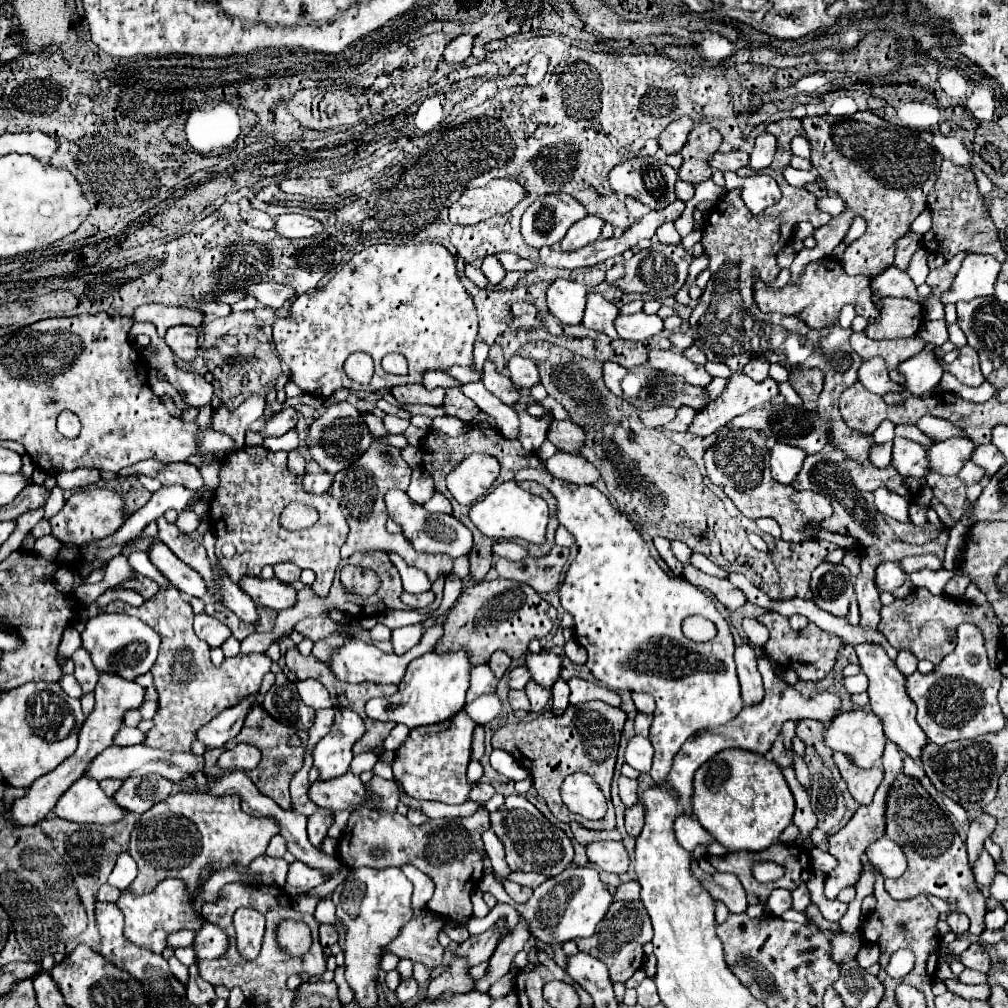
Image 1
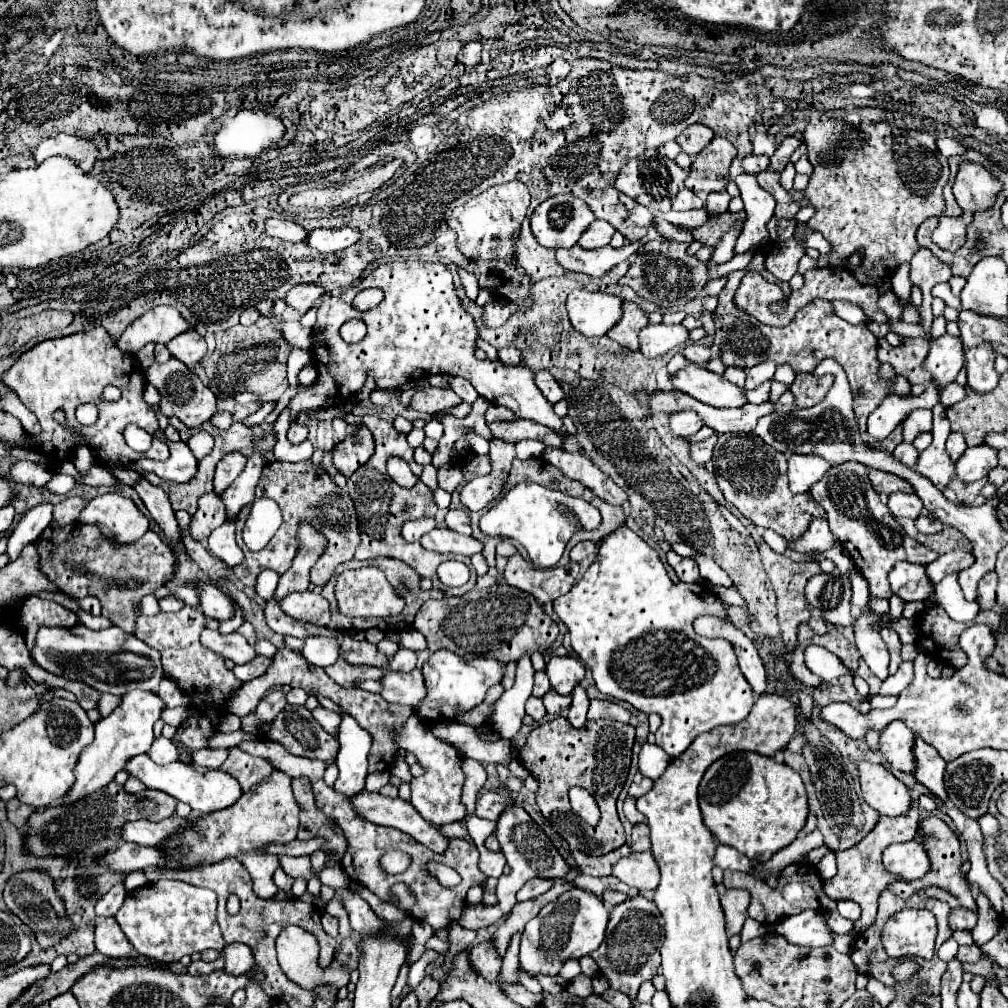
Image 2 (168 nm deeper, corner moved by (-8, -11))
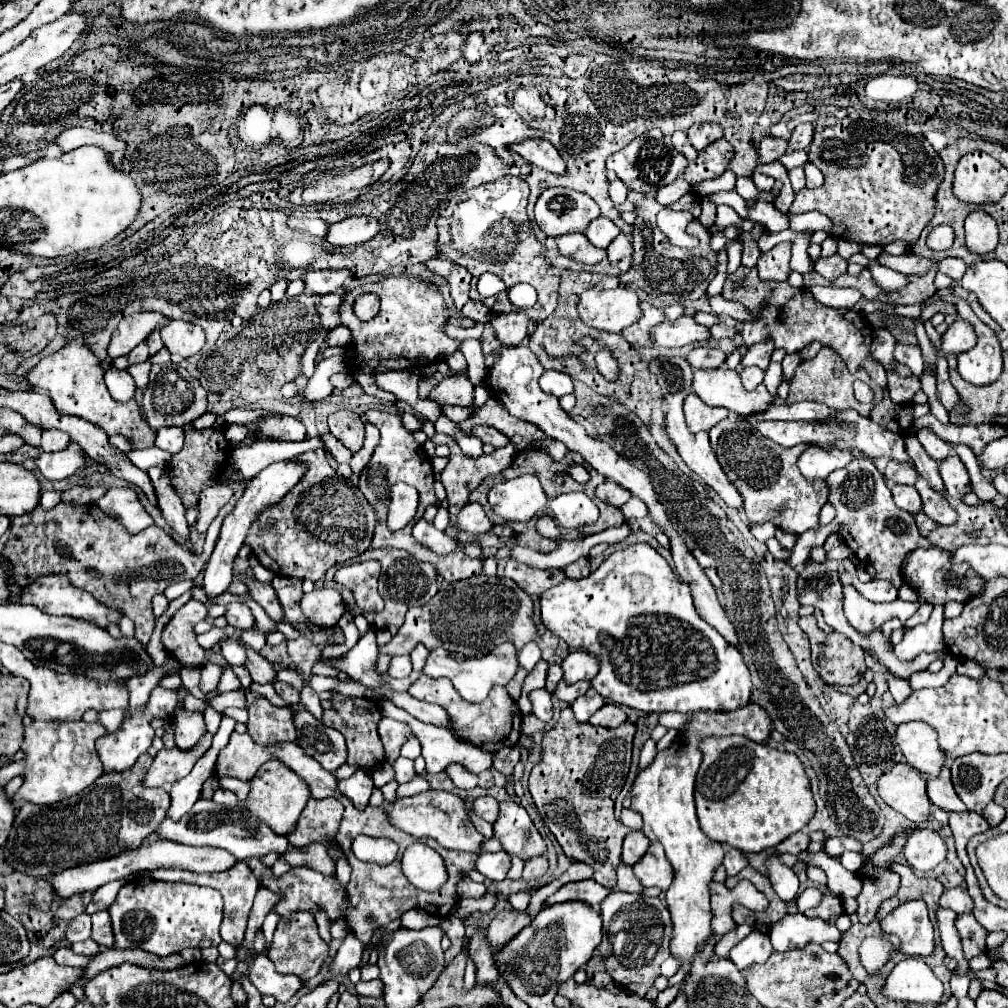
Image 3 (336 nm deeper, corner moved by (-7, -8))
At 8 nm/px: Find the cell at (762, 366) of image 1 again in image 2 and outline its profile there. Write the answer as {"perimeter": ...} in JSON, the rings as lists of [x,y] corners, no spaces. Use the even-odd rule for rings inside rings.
{"perimeter":[[[764,361],[764,363],[758,363],[756,367],[748,369],[748,373],[746,373],[746,389],[756,389],[764,381],[772,379],[774,377],[774,369],[776,369],[776,365],[772,361]]]}

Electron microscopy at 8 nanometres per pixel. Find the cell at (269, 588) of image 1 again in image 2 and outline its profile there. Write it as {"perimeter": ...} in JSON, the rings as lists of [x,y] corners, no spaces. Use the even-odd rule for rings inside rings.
{"perimeter":[[[304,591],[304,593],[290,593],[288,597],[284,597],[280,601],[282,611],[286,611],[286,615],[304,621],[304,623],[312,623],[318,627],[328,627],[330,623],[330,603],[312,591]]]}

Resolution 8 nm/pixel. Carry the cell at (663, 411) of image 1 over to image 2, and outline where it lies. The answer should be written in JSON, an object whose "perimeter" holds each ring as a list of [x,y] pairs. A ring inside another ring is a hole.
{"perimeter":[[[676,411],[672,417],[670,417],[670,427],[674,431],[674,435],[680,435],[680,437],[690,437],[694,435],[696,431],[700,431],[704,427],[702,419],[698,419],[698,413],[696,411]]]}

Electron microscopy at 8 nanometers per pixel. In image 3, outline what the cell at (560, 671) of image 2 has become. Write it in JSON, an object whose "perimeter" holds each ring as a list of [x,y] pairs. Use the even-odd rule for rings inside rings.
{"perimeter":[[[573,650],[567,658],[561,662],[563,668],[563,680],[567,684],[579,682],[579,680],[591,680],[599,672],[599,664],[595,656],[589,656],[589,652]]]}

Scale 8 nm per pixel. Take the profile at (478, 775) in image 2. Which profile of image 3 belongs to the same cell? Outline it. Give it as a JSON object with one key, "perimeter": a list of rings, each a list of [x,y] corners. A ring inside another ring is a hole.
{"perimeter":[[[427,790],[409,798],[397,798],[391,804],[383,806],[389,822],[415,836],[415,838],[433,838],[437,840],[443,848],[451,848],[451,850],[465,850],[465,852],[479,852],[481,842],[485,840],[473,826],[469,810],[465,806],[465,800],[457,794],[451,792],[443,792],[443,790]]]}

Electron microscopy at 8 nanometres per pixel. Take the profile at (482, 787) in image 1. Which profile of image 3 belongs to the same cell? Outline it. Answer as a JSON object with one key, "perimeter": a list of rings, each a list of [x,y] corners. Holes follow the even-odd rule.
{"perimeter":[[[481,796],[473,802],[473,812],[487,820],[487,822],[495,822],[497,820],[497,814],[499,814],[499,802],[493,798],[493,796]]]}

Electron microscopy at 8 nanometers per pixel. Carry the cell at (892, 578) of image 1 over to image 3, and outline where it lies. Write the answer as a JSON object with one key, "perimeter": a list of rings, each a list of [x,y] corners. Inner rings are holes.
{"perimeter":[[[917,548],[907,554],[903,564],[903,580],[929,604],[945,604],[949,600],[965,602],[969,596],[975,596],[983,584],[983,580],[973,576],[965,564],[949,564],[949,554],[939,548]]]}

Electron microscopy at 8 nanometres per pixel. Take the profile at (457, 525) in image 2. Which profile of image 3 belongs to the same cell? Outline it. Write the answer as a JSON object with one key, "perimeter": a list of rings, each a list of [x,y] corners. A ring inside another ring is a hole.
{"perimeter":[[[467,504],[457,516],[455,516],[455,526],[463,532],[469,532],[473,536],[489,532],[493,522],[485,516],[483,508],[479,504]]]}

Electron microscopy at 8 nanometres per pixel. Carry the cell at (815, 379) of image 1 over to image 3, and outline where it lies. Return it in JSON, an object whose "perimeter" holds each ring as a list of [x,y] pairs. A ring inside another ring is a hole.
{"perimeter":[[[823,348],[811,362],[801,362],[799,364],[799,368],[797,368],[797,372],[791,380],[791,390],[789,390],[787,402],[789,404],[803,402],[803,400],[821,402],[821,404],[827,404],[829,408],[855,408],[861,416],[869,416],[871,408],[883,399],[883,389],[874,382],[874,400],[871,404],[861,404],[853,396],[853,380],[859,378],[870,378],[870,376],[863,369],[859,369],[854,375],[849,374],[849,370],[845,368],[845,362],[839,360],[837,352],[833,352],[829,348]]]}

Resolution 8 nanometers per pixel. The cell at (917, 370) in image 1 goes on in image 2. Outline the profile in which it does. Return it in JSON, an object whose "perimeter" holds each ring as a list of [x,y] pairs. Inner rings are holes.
{"perimeter":[[[946,333],[938,339],[932,339],[924,369],[932,373],[932,381],[938,383],[940,389],[952,383],[962,367],[964,367],[964,347],[960,337],[952,337]]]}

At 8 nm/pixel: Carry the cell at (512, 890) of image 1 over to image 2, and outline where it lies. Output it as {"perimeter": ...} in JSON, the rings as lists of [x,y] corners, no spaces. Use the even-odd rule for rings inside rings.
{"perimeter":[[[530,879],[524,883],[524,887],[518,891],[518,901],[534,899],[542,893],[546,893],[554,885],[554,879]]]}

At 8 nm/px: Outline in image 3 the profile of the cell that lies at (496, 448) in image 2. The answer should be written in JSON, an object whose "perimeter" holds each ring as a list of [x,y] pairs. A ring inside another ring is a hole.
{"perimeter":[[[436,433],[431,440],[437,445],[447,445],[451,451],[451,456],[449,456],[451,460],[449,460],[449,464],[445,466],[445,470],[441,472],[439,480],[441,480],[441,484],[443,484],[445,490],[447,490],[449,512],[451,512],[453,516],[457,516],[457,512],[467,504],[467,496],[477,488],[477,484],[479,484],[485,476],[489,476],[489,474],[499,474],[499,472],[503,472],[505,468],[509,468],[511,462],[513,462],[513,458],[515,458],[515,454],[517,454],[515,444],[509,442],[507,446],[497,448],[497,450],[493,450],[491,454],[483,454],[481,458],[469,458],[469,456],[465,456],[465,454],[461,452],[461,448],[455,444],[455,440],[450,436]]]}

